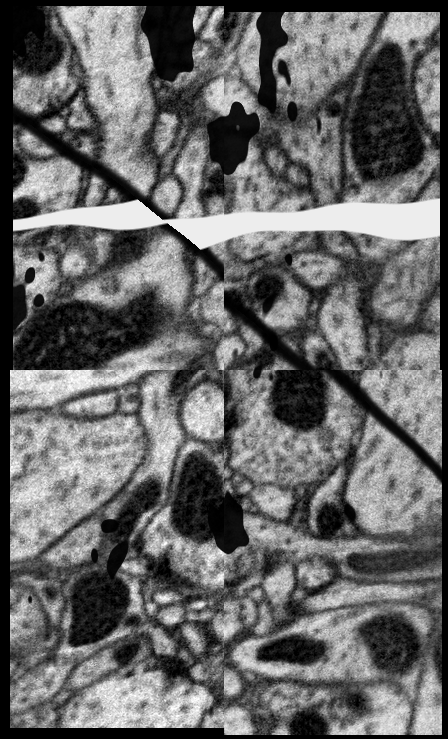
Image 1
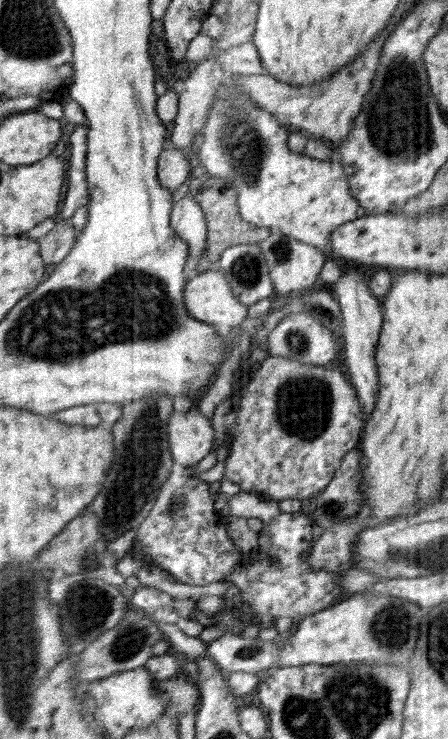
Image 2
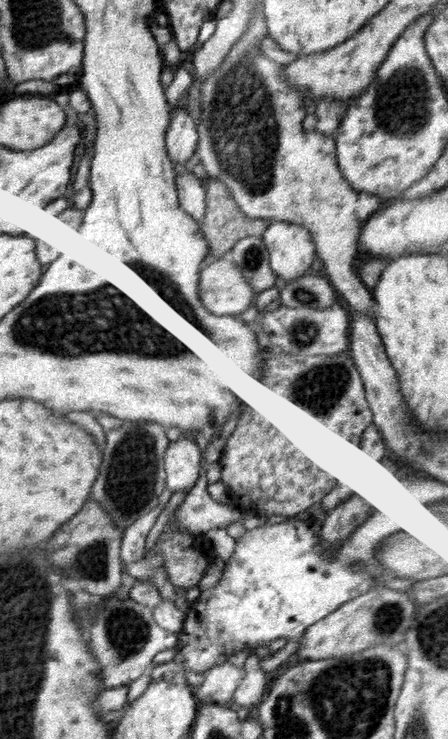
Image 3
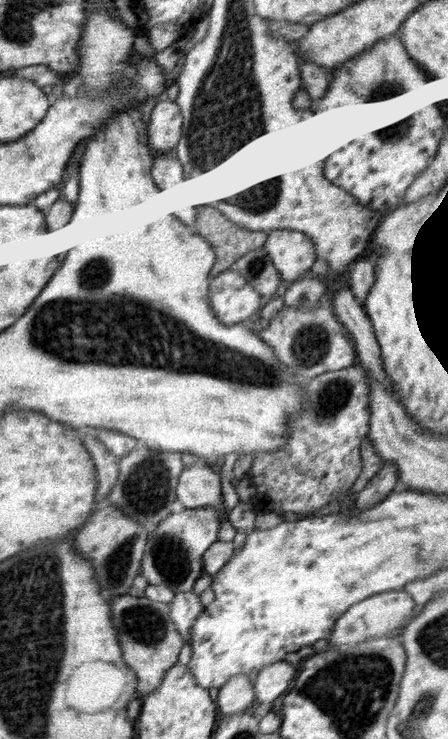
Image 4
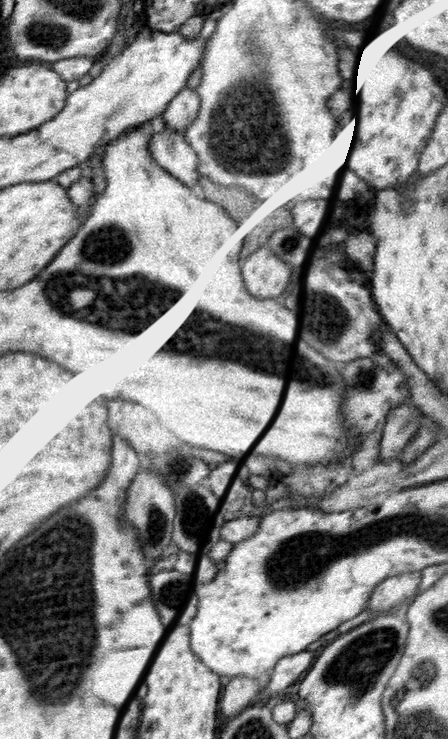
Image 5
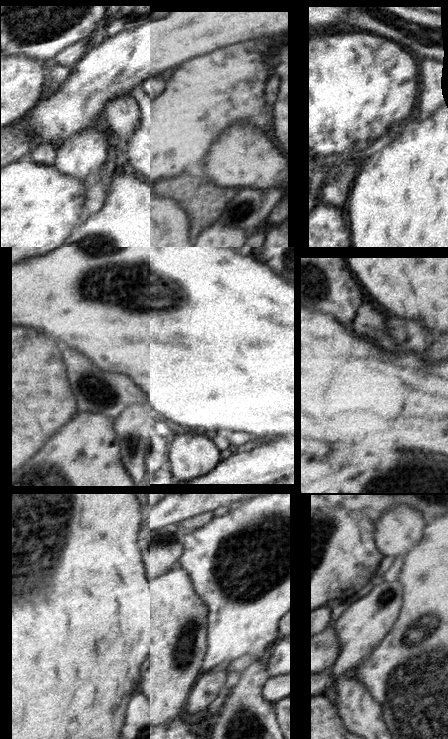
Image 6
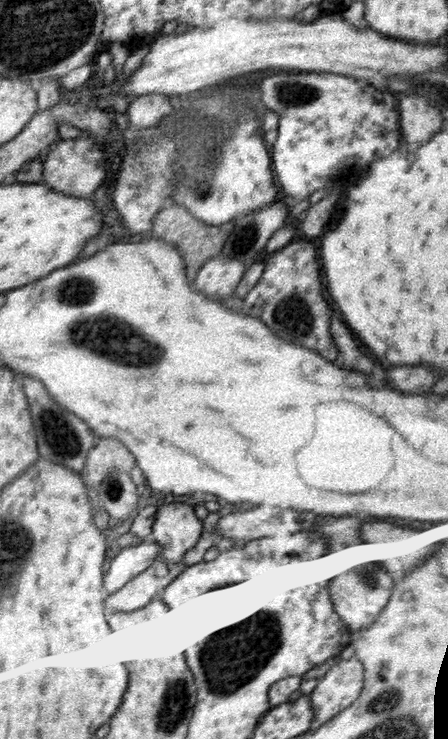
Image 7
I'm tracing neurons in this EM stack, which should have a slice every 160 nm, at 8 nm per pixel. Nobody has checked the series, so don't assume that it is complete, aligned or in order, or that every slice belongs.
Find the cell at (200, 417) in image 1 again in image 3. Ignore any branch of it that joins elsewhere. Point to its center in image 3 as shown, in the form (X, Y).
(182, 463)

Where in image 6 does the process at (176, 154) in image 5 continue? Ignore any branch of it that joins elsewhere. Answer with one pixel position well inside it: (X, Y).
(123, 114)

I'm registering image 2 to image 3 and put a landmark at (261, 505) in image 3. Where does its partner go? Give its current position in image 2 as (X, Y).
(272, 491)

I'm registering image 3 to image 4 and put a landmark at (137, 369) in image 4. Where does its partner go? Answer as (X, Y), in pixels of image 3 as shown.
(127, 360)

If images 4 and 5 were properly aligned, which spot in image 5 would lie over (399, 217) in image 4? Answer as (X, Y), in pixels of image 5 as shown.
(409, 203)

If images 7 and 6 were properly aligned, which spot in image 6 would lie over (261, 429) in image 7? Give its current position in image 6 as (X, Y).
(275, 365)

